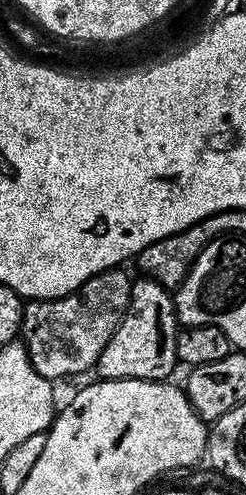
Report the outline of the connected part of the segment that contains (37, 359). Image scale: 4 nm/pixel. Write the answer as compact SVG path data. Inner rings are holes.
M110 271L98 281L88 281L68 297L57 297L53 301L29 299L24 302L19 337L25 342L31 367L39 375L57 383L60 377L77 377L96 366L103 347L107 347L111 335L115 335L118 318L123 313L122 302L113 301L113 297L124 294L127 285L126 282L117 281L117 275Z

